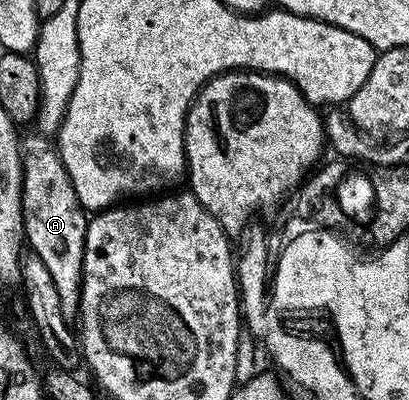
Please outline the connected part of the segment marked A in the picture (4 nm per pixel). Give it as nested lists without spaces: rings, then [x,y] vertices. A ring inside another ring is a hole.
[[[34,132],[21,138],[21,163],[25,241],[32,254],[39,256],[51,272],[51,281],[59,292],[59,304],[63,304],[63,316],[76,319],[81,303],[83,248],[90,215],[79,204],[79,196],[75,196],[75,188],[61,154],[46,135]]]

